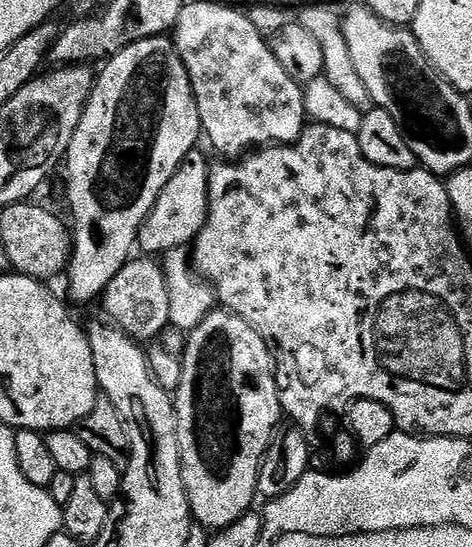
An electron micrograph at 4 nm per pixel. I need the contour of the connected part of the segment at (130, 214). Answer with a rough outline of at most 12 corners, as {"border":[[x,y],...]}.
{"border":[[155,35],[98,72],[65,160],[72,304],[102,300],[203,135]]}

